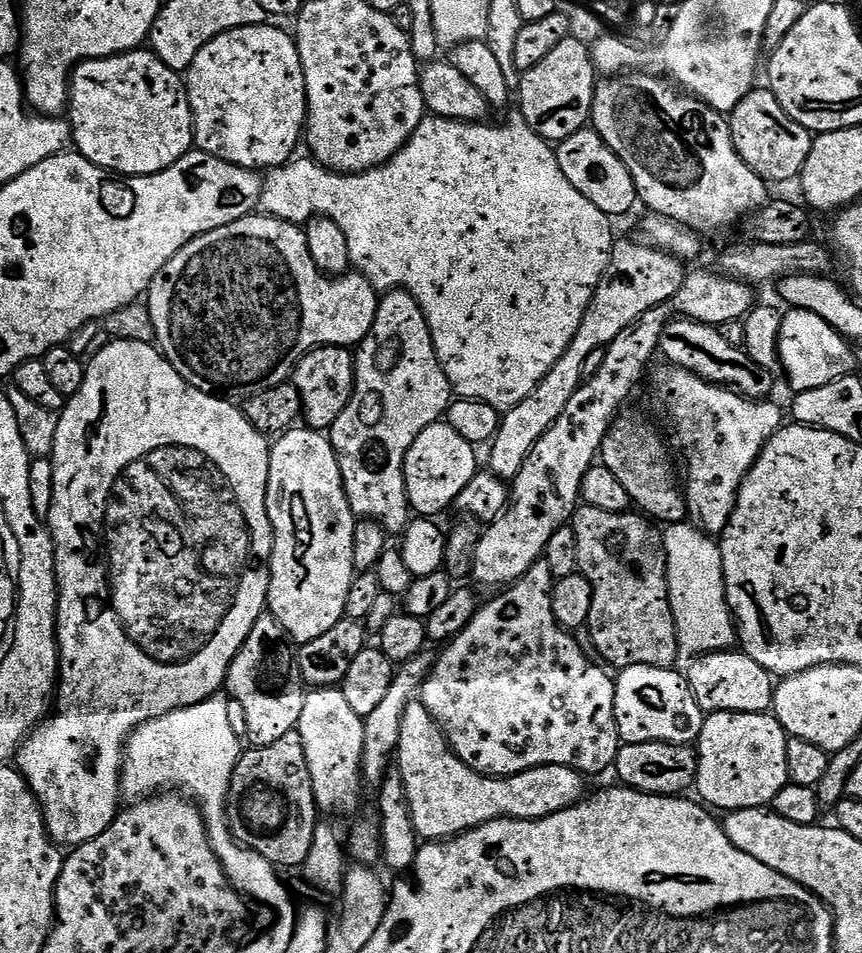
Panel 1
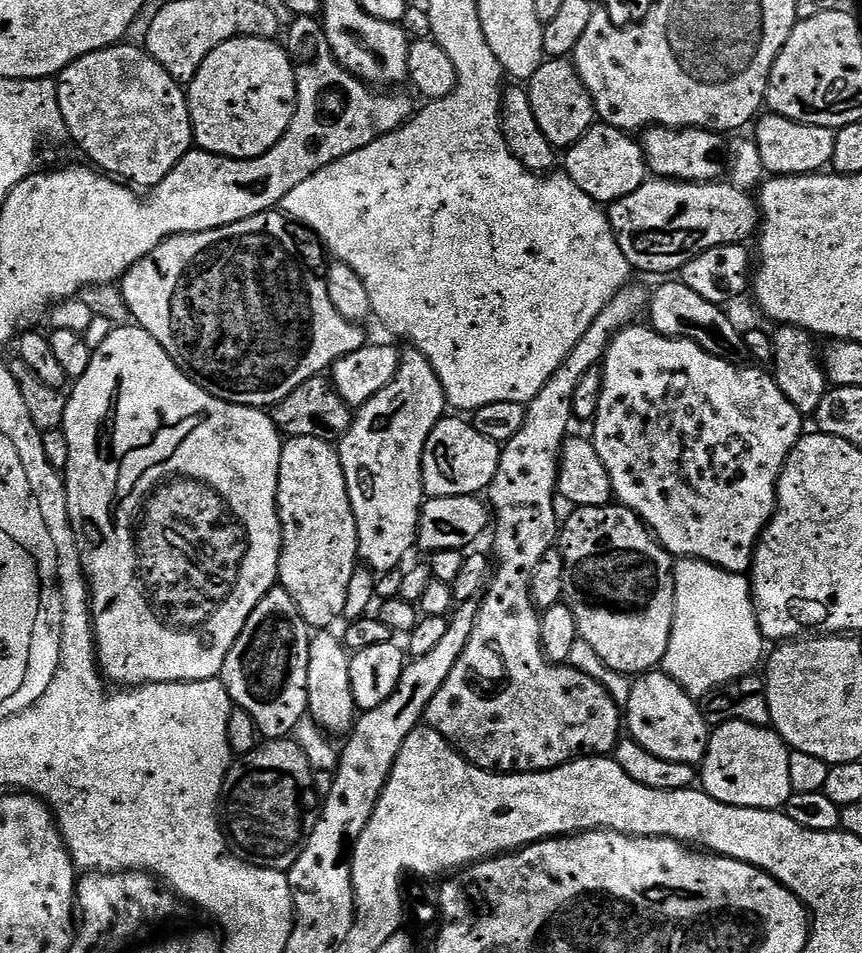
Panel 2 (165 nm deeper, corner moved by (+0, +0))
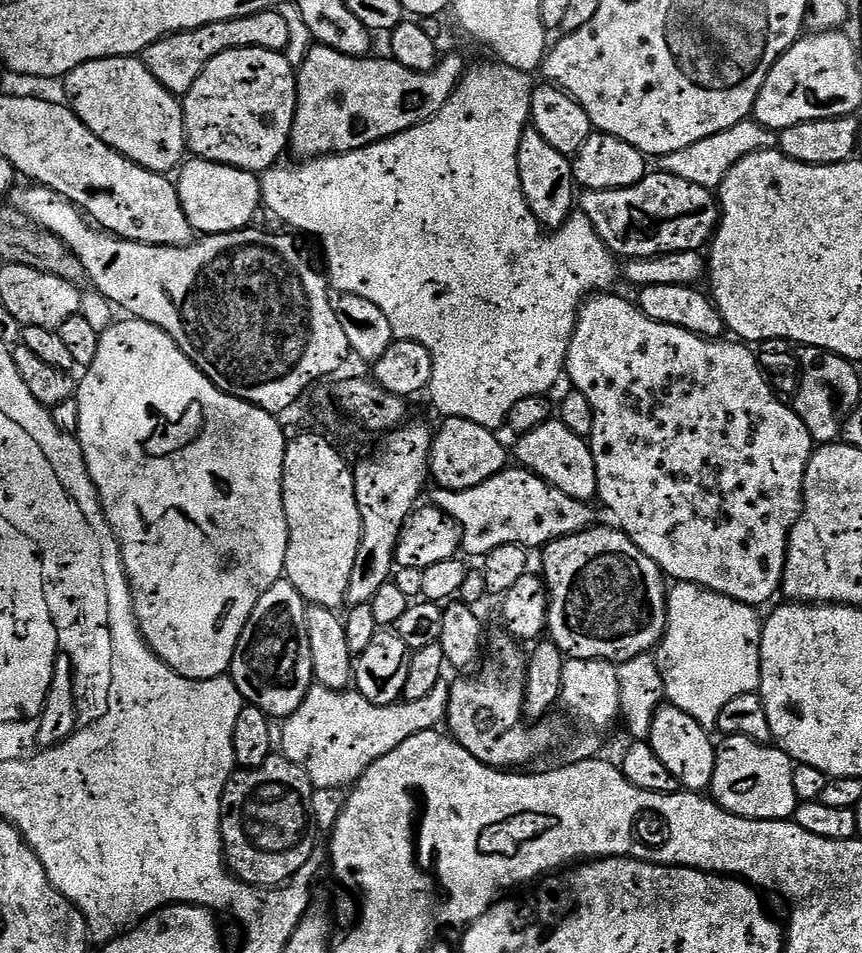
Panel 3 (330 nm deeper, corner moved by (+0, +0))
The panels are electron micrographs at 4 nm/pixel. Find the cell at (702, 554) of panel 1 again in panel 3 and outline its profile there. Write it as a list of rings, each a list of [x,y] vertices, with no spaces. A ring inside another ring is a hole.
[[[673,583],[667,594],[666,630],[654,652],[667,703],[690,714],[703,728],[715,729],[718,714],[722,714],[722,706],[730,698],[760,687],[762,616],[751,604],[726,598],[697,584]]]

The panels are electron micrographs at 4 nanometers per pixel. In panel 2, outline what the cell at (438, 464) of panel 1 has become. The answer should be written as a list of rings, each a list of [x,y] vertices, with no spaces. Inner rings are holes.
[[[445,418],[434,426],[426,442],[422,458],[424,490],[434,496],[475,496],[483,493],[492,484],[500,469],[501,445],[490,438],[482,438],[467,419]]]

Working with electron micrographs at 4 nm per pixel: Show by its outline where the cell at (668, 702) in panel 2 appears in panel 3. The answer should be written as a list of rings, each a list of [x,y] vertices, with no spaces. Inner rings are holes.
[[[665,703],[653,714],[652,725],[649,728],[647,743],[651,744],[654,754],[662,758],[662,766],[676,776],[676,783],[681,789],[697,794],[711,789],[712,775],[716,765],[717,745],[712,744],[709,729],[703,728],[697,720],[690,718],[673,704]]]

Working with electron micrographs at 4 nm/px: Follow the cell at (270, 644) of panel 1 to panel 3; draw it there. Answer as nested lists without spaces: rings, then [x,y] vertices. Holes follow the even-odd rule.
[[[281,578],[258,598],[232,655],[230,675],[238,694],[270,718],[289,716],[313,687],[310,642],[306,638],[306,601],[287,578]]]

